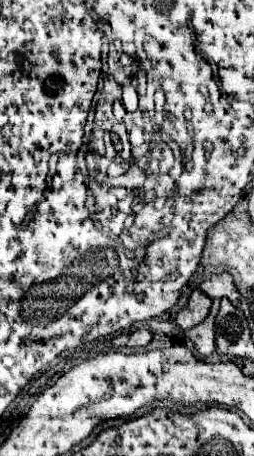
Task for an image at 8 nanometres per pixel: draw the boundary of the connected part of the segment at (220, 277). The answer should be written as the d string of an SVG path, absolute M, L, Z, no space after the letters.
M223 272L223 274L215 274L209 280L205 280L201 286L201 292L207 294L209 298L229 298L237 288L233 284L231 274Z

